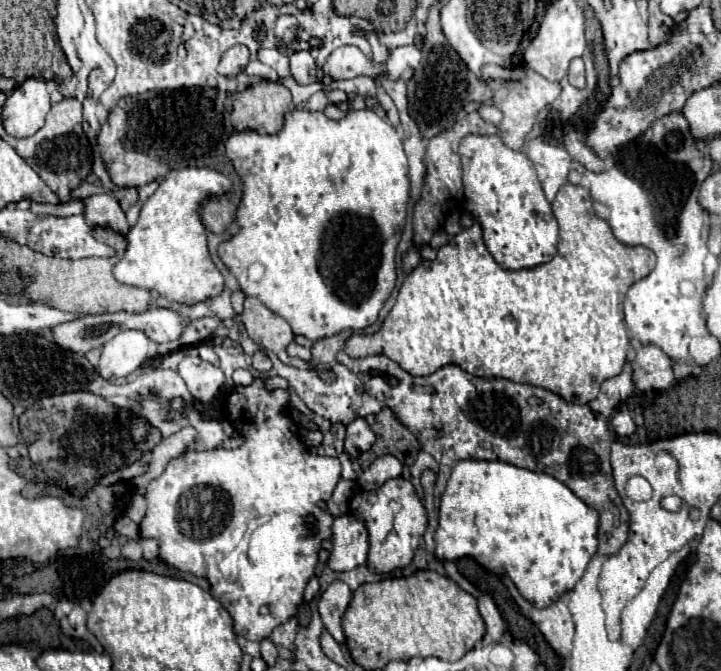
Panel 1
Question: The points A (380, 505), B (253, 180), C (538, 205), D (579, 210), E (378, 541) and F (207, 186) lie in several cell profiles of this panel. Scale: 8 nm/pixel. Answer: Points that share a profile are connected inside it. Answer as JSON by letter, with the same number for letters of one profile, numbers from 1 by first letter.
{"A":1,"B":2,"C":3,"D":4,"E":1,"F":5}

